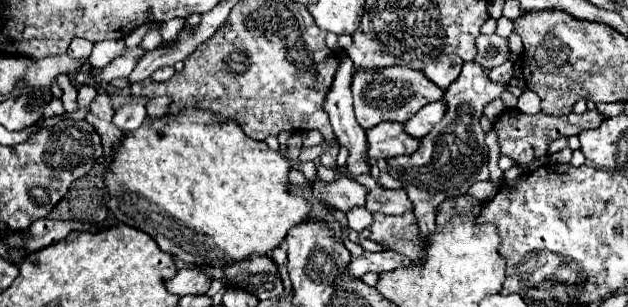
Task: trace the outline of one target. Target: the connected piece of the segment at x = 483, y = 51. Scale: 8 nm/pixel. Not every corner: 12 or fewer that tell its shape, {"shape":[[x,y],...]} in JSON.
{"shape":[[478,35],[476,61],[496,67],[510,57],[508,39]]}

